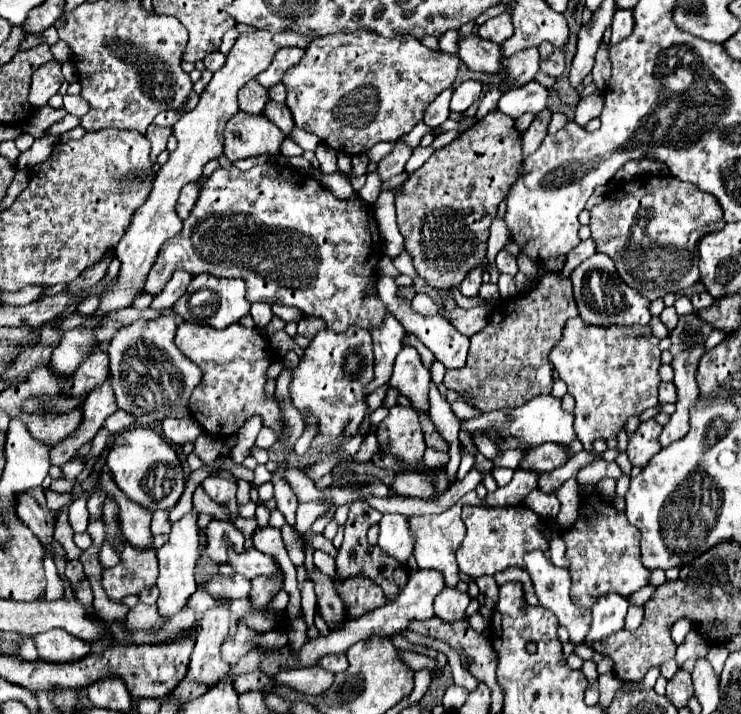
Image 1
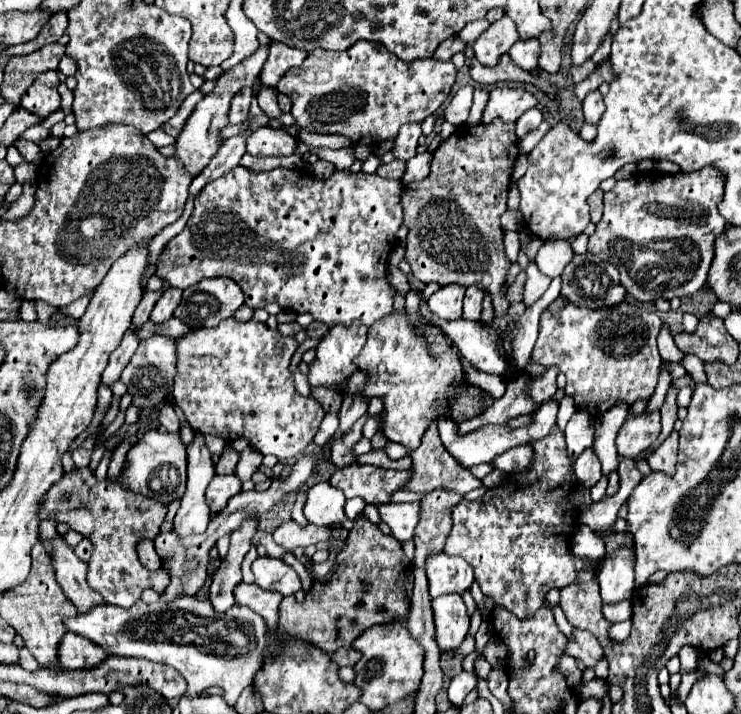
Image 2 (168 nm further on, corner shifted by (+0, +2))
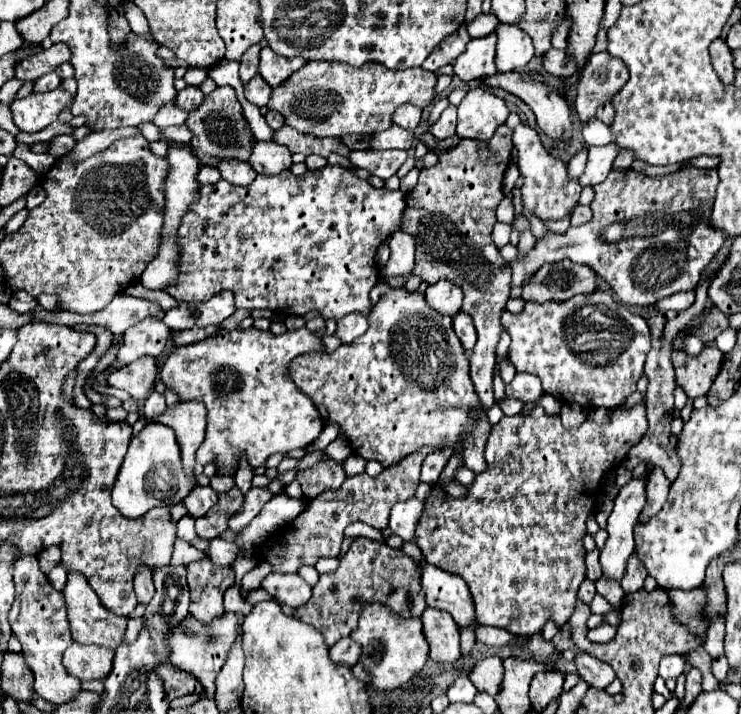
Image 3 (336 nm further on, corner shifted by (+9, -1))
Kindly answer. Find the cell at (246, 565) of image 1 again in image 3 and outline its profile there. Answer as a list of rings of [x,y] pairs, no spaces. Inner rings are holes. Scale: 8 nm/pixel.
[[[269,573],[261,587],[275,597],[279,603],[287,603],[289,607],[299,607],[305,605],[311,597],[311,587],[297,575],[283,575],[283,573]]]

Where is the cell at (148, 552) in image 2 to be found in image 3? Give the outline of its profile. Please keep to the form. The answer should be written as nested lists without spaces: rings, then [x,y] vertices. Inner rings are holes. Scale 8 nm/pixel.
[[[141,565],[141,569],[137,569],[137,577],[133,583],[135,583],[135,593],[137,593],[139,603],[149,603],[155,593],[151,569],[145,569],[145,565]]]

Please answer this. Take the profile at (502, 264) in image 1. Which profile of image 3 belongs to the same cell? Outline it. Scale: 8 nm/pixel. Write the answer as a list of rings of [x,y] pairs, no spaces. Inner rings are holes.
[[[495,223],[491,237],[493,237],[493,243],[495,243],[499,249],[501,249],[501,247],[505,247],[505,245],[509,243],[509,235],[511,235],[511,225]]]

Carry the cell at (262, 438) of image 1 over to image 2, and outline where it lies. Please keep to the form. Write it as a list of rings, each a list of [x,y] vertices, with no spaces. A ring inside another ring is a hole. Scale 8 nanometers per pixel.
[[[246,448],[240,454],[240,462],[238,462],[234,474],[240,478],[240,482],[246,482],[246,480],[252,478],[252,474],[258,470],[260,464],[262,464],[262,454],[254,448]]]

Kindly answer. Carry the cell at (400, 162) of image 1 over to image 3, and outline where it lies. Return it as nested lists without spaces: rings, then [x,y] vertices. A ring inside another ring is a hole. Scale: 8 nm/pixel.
[[[403,105],[393,115],[393,123],[407,129],[407,131],[415,131],[419,121],[421,121],[421,109],[417,109],[413,105]]]

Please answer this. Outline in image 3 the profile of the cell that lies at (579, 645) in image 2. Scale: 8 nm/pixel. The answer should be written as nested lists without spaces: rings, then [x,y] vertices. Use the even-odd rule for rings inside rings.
[[[577,653],[575,667],[577,667],[579,677],[595,689],[605,689],[615,679],[613,669],[607,663],[591,657],[589,653]]]

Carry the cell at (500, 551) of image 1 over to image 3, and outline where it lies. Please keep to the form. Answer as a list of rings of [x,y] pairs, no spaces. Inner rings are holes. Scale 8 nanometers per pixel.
[[[535,405],[529,415],[517,413],[517,415],[511,415],[511,417],[503,417],[493,427],[493,431],[487,439],[487,445],[485,445],[485,459],[487,459],[489,467],[475,477],[475,483],[469,487],[467,497],[459,497],[459,499],[443,497],[443,499],[439,499],[435,495],[435,489],[427,495],[425,513],[421,515],[417,531],[415,531],[415,543],[417,543],[419,549],[423,549],[423,555],[425,555],[427,563],[433,563],[433,565],[437,565],[437,567],[441,567],[449,573],[457,573],[465,579],[465,583],[469,585],[469,591],[473,595],[473,601],[475,601],[477,621],[481,625],[501,627],[501,629],[507,629],[509,633],[515,633],[515,635],[537,633],[537,631],[541,631],[541,627],[547,619],[553,619],[557,625],[563,627],[567,623],[567,619],[571,617],[573,609],[575,609],[577,591],[579,591],[581,581],[585,579],[585,547],[583,547],[583,535],[587,533],[585,521],[587,521],[589,511],[593,511],[599,503],[599,495],[595,495],[595,493],[599,489],[601,475],[619,467],[619,461],[625,459],[627,451],[633,445],[637,445],[637,441],[641,441],[643,435],[645,435],[645,405],[635,405],[633,409],[627,409],[627,411],[623,411],[623,409],[613,411],[609,425],[603,425],[603,427],[599,427],[591,421],[585,421],[579,429],[565,429],[561,425],[561,419],[545,415],[541,405]]]

